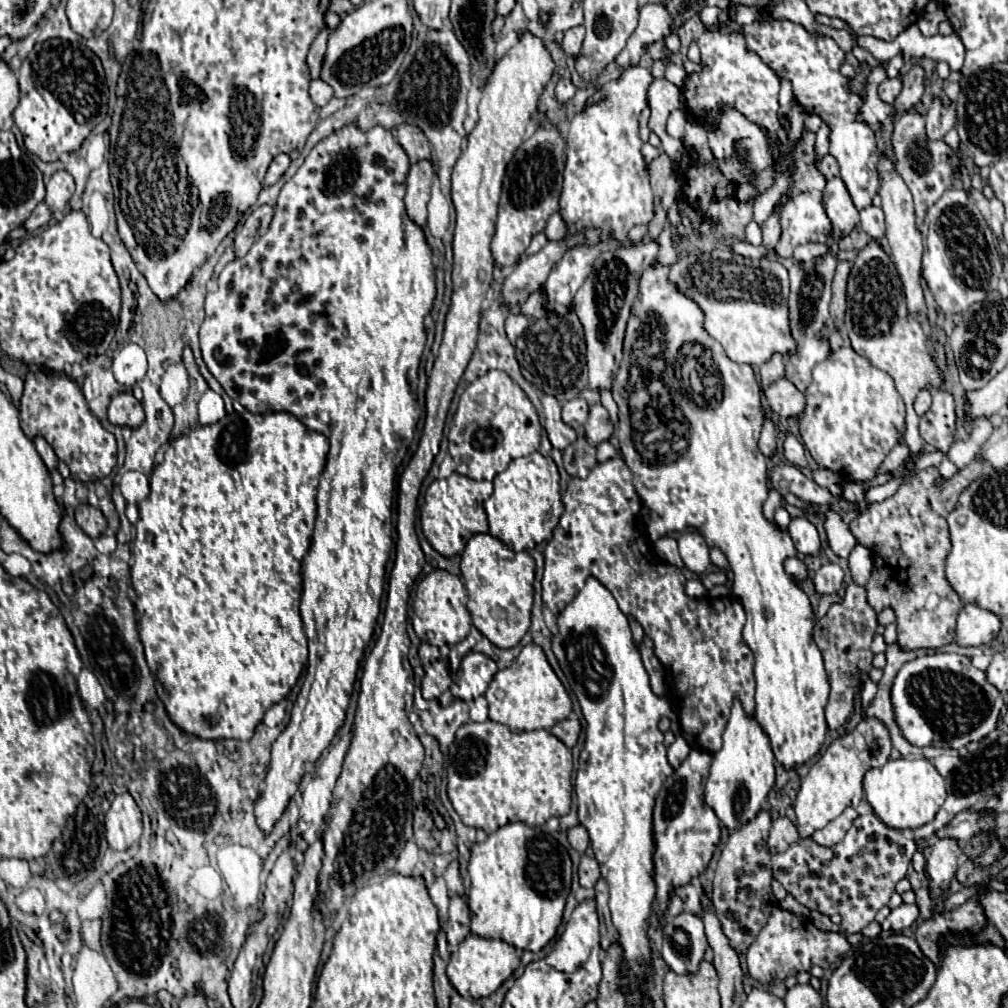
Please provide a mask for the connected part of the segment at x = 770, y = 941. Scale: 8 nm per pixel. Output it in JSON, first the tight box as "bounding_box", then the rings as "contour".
{"bounding_box":[747,906,851,986],"contour":[[[775,906],[767,924],[763,926],[763,930],[757,934],[755,942],[747,950],[747,968],[749,968],[749,974],[759,984],[767,986],[773,976],[785,980],[787,976],[797,974],[801,970],[811,970],[811,966],[815,966],[815,964],[821,968],[829,968],[849,948],[851,946],[845,940],[845,936],[819,930],[819,928],[815,928],[815,924],[809,918],[799,918],[780,906]]]}

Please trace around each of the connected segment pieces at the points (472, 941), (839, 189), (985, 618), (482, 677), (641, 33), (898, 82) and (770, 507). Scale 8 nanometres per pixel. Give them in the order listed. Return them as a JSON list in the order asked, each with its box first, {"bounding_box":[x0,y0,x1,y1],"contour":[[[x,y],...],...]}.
[{"bounding_box":[447,934,519,998],"contour":[[[469,934],[459,948],[451,954],[449,966],[447,966],[447,978],[453,984],[453,988],[463,998],[485,998],[491,996],[519,966],[519,956],[515,948],[503,940],[487,940],[475,934]]]},{"bounding_box":[823,176,859,240],"contour":[[[835,176],[827,182],[827,190],[823,194],[823,204],[827,206],[827,216],[833,222],[833,240],[847,236],[859,224],[859,212],[851,202],[849,190],[841,176]]]},{"bounding_box":[957,604,1003,646],"contour":[[[965,604],[957,618],[957,638],[959,646],[981,646],[995,640],[1003,626],[1001,616],[979,608],[975,604]]]},{"bounding_box":[450,652,497,701],"contour":[[[469,652],[461,660],[458,670],[461,671],[455,677],[450,691],[455,699],[470,701],[485,694],[497,672],[497,664],[481,652]]]},{"bounding_box":[617,2,675,68],"contour":[[[649,2],[645,6],[641,6],[639,26],[633,32],[633,36],[627,40],[627,46],[617,56],[617,64],[623,68],[627,68],[629,64],[631,66],[639,64],[639,58],[645,52],[645,46],[651,46],[653,42],[663,40],[671,32],[675,32],[675,22],[673,22],[671,14],[667,12],[665,4]]]},{"bounding_box":[879,76,903,104],"contour":[[[901,76],[885,78],[885,80],[881,82],[881,86],[879,86],[879,98],[885,100],[885,102],[889,102],[889,104],[893,104],[895,98],[899,96],[901,88],[903,88],[903,80],[901,80]]]},{"bounding_box":[763,490,781,522],"contour":[[[771,490],[771,492],[769,492],[769,498],[767,498],[765,506],[763,506],[763,514],[769,518],[769,522],[773,522],[773,512],[779,508],[779,504],[781,504],[781,496],[779,496],[779,492]]]}]

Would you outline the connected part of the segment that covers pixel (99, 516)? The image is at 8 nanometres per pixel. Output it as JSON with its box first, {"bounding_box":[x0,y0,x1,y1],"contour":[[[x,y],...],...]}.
{"bounding_box":[75,504,107,538],"contour":[[[79,504],[75,508],[75,520],[77,520],[79,528],[91,538],[97,538],[107,528],[107,518],[103,516],[103,512],[99,508],[95,508],[91,504]]]}

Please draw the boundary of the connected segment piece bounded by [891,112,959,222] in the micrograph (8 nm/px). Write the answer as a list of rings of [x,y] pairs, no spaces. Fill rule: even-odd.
[[[905,112],[895,120],[895,130],[891,136],[891,148],[893,148],[895,168],[913,194],[917,222],[921,222],[925,218],[927,206],[933,206],[941,198],[943,190],[951,188],[951,184],[955,180],[955,172],[959,170],[957,156],[953,154],[953,150],[943,140],[927,142],[925,116],[919,112]]]

